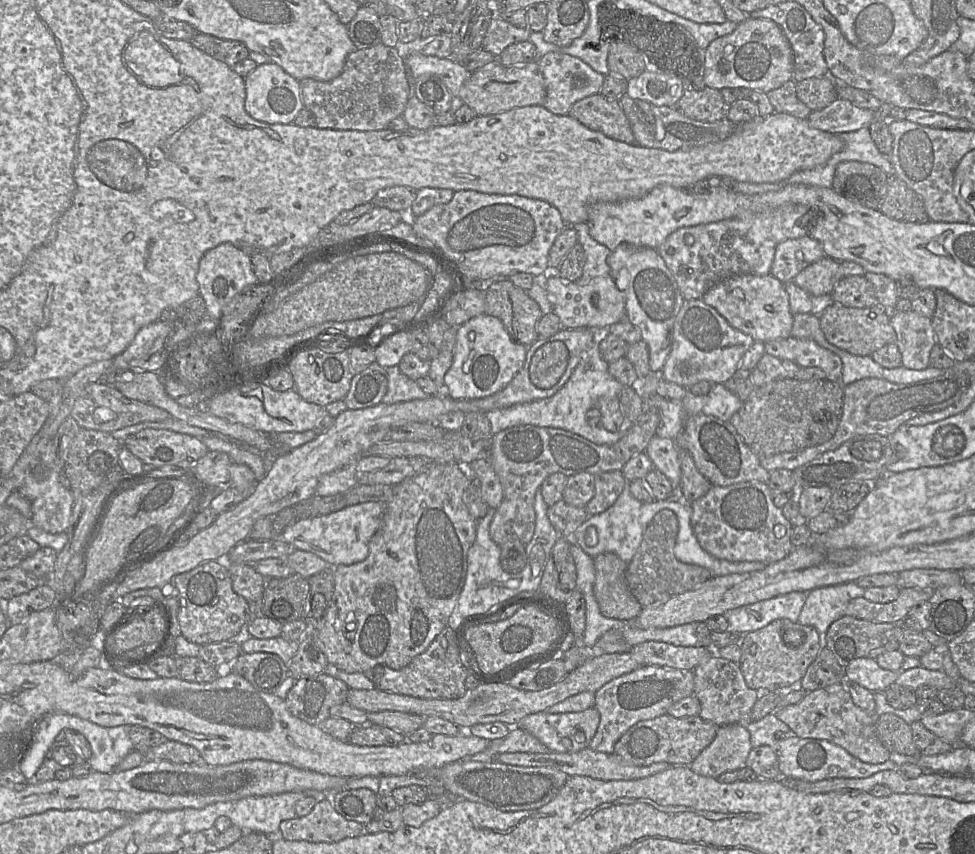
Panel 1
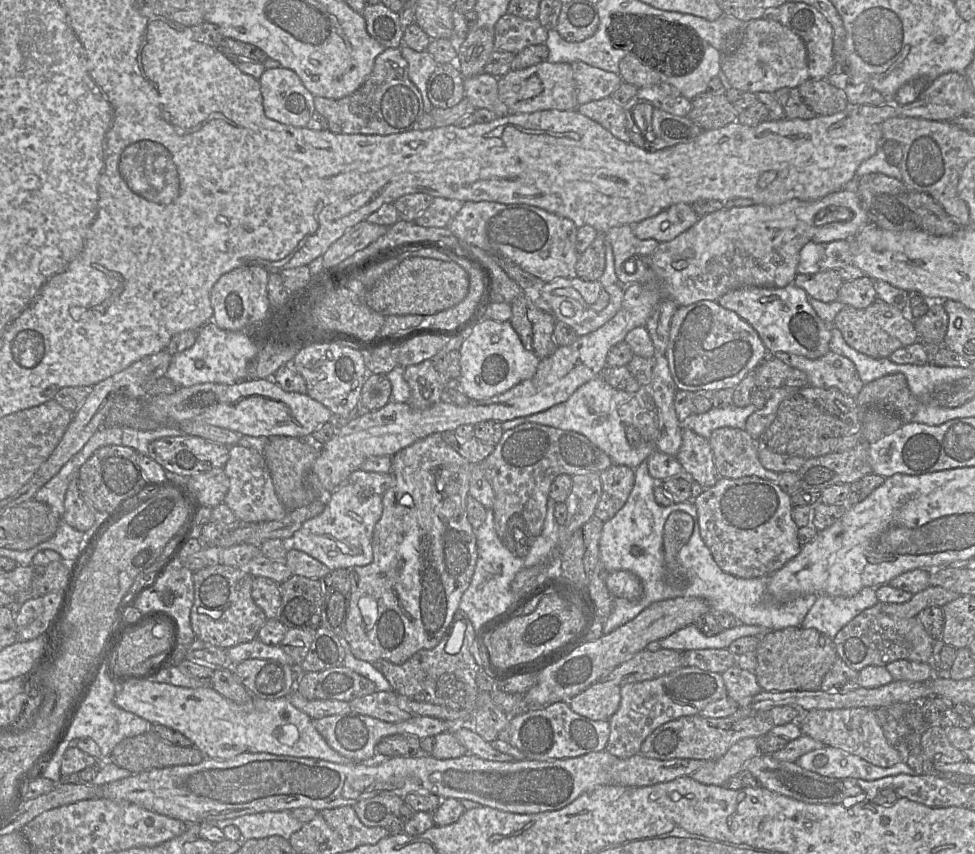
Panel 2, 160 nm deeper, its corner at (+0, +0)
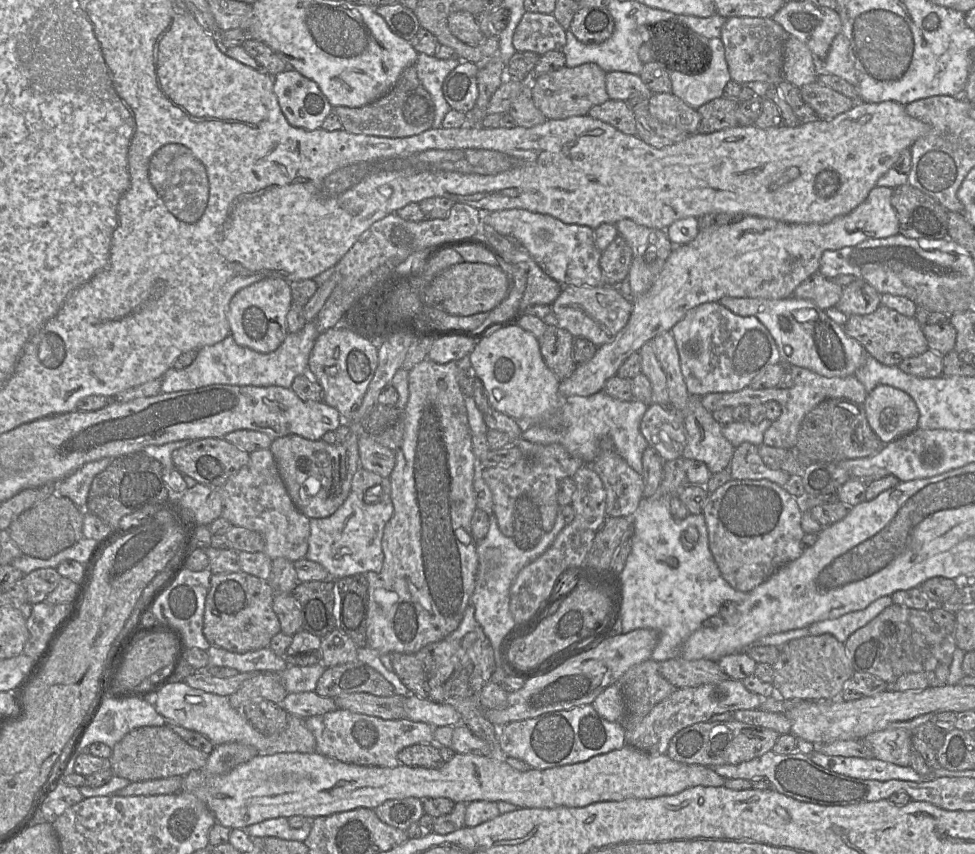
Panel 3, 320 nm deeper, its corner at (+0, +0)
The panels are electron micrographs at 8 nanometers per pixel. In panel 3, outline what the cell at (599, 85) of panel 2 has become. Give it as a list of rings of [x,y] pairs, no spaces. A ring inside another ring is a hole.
[[[619,71],[606,73],[606,91],[610,100],[626,101],[636,95],[649,99],[653,95],[639,75]]]

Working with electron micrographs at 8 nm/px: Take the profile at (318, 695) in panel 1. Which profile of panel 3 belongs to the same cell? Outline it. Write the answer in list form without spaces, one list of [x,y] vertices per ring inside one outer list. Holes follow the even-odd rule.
[[[359,660],[326,668],[314,692],[330,698],[354,693],[368,693],[380,697],[395,695],[394,687],[389,681]]]

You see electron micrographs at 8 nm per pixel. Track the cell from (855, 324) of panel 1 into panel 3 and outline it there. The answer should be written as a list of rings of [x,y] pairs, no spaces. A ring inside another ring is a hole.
[[[883,305],[871,314],[848,316],[843,329],[864,347],[866,356],[889,366],[898,366],[904,359],[920,355],[929,349],[923,326],[914,317],[907,317]]]

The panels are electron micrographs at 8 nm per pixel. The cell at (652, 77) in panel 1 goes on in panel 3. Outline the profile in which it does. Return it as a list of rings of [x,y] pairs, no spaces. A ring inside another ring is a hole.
[[[653,93],[649,98],[650,114],[661,122],[686,131],[689,135],[697,132],[701,116],[698,111],[670,93]]]

